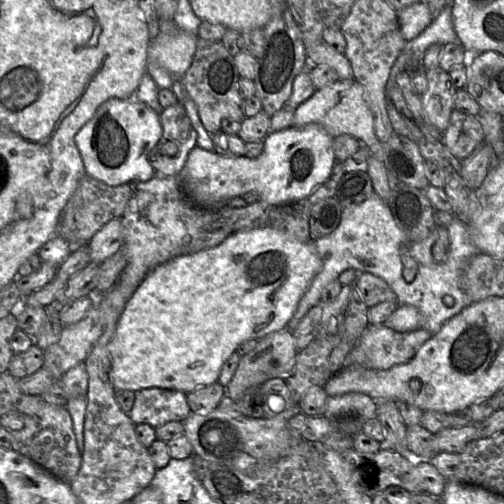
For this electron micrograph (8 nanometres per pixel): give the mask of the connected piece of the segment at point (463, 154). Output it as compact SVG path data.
M453 110L441 141L453 156L462 161L484 142L478 117Z

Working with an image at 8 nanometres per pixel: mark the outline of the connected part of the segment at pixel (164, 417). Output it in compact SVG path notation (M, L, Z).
M159 387L135 392L128 416L132 423L148 424L154 429L171 421L183 421L190 414L187 393Z

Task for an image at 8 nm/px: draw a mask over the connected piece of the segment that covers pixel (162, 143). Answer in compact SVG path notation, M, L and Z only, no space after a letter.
M179 102L164 108L159 117L162 136L149 156L149 162L157 176L178 177L189 153L197 145L197 133Z

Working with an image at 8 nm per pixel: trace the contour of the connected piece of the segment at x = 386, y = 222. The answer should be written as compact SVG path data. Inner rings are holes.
M376 193L360 204L342 209L338 227L331 234L312 240L322 260L322 268L300 298L286 327L293 332L300 320L319 302L323 288L338 279L343 271L354 269L358 273L369 272L383 278L396 294L399 305L416 307L421 315L420 327L436 334L445 322L473 302L461 290L460 268L448 268L445 262L434 260L432 247L438 239L439 229L436 226L424 240L411 243L406 232L396 223L388 203ZM445 295L453 297L453 306L444 304Z

